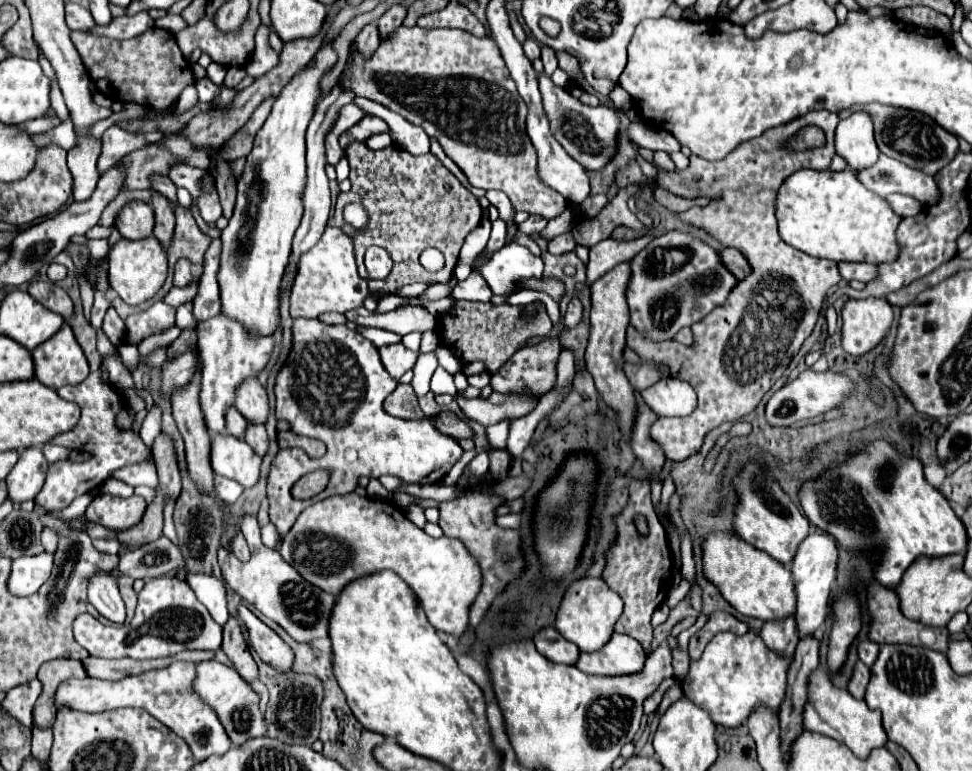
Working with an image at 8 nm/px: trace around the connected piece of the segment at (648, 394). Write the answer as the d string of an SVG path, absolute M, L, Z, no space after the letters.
M663 379L641 391L645 403L661 417L685 417L693 413L697 397L687 381Z

